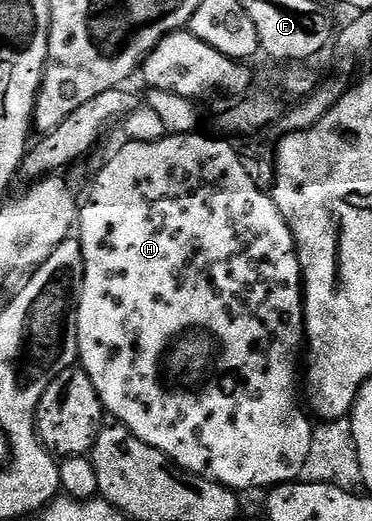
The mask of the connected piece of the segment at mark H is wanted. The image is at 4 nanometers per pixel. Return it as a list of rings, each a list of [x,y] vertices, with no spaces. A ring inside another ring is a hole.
[[[196,131],[176,136],[165,135],[161,141],[151,141],[150,143],[125,140],[124,146],[97,171],[96,178],[93,179],[92,186],[88,189],[88,198],[85,201],[83,198],[78,209],[78,240],[84,256],[84,280],[80,283],[80,299],[76,307],[76,330],[78,331],[78,351],[80,352],[78,361],[86,371],[86,375],[90,375],[90,383],[94,383],[94,389],[98,391],[100,402],[103,403],[105,410],[111,416],[113,413],[116,416],[113,418],[119,424],[127,427],[138,439],[142,439],[142,443],[162,451],[175,465],[180,465],[186,471],[197,473],[211,481],[217,481],[218,484],[225,485],[227,489],[237,491],[261,489],[264,491],[273,485],[287,485],[288,482],[297,480],[311,447],[314,425],[308,422],[309,414],[307,412],[304,414],[296,406],[296,364],[299,361],[301,364],[302,350],[306,345],[304,336],[304,276],[300,273],[300,260],[296,254],[294,235],[290,231],[286,219],[282,219],[282,211],[278,211],[271,196],[260,191],[254,185],[253,180],[246,175],[246,170],[242,167],[241,154],[236,153],[235,147],[227,145],[224,141],[215,141],[212,137],[199,137],[199,135],[200,133]]]

